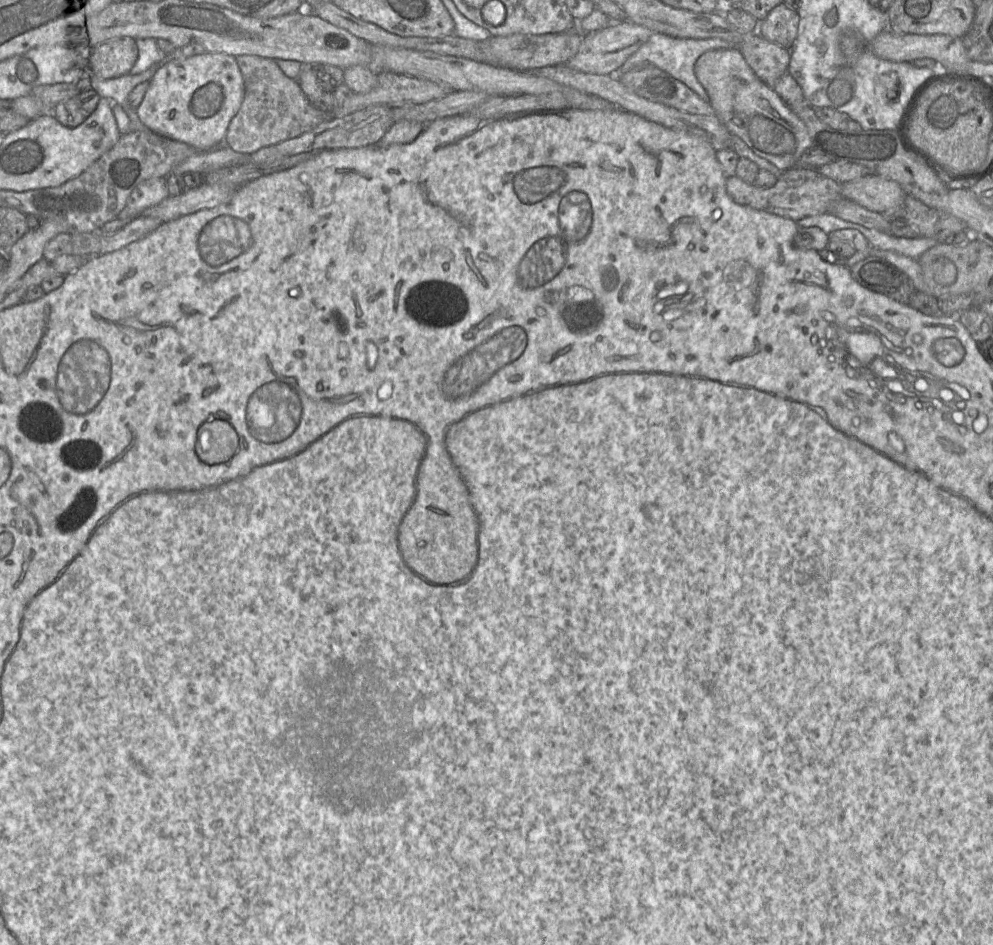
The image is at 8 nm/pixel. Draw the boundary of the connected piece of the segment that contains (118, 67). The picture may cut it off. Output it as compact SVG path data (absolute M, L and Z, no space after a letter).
M117 37L89 50L89 67L102 76L114 78L129 73L137 58L137 40Z

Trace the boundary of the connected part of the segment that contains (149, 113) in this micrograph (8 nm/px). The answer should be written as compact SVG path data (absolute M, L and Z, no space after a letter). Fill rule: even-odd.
M204 52L182 59L168 59L151 77L149 88L135 109L151 131L206 152L224 144L229 124L238 113L245 86L236 57Z

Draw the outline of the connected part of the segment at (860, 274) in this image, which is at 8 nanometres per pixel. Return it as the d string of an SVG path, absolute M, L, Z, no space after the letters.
M867 256L849 267L852 277L863 287L908 305L915 292L910 278L898 267L877 256Z

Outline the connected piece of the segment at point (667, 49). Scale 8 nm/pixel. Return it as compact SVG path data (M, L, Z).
M653 32L650 38L626 60L626 62L623 64L619 71L627 72L635 68L636 66L653 65L670 74L675 79L683 82L691 90L693 90L700 98L702 98L706 102L709 102L708 93L698 81L695 75L694 65L698 58L705 52L709 50L726 49L729 46L731 46L731 44L719 38L677 38Z

